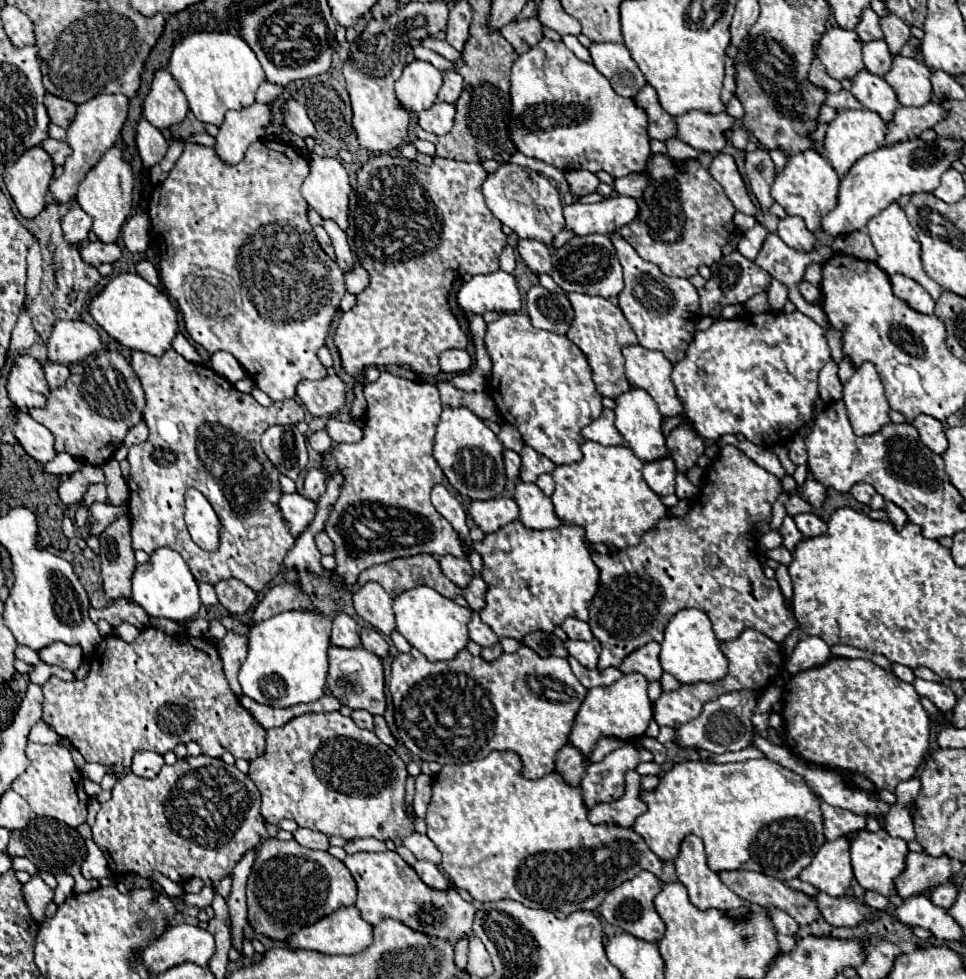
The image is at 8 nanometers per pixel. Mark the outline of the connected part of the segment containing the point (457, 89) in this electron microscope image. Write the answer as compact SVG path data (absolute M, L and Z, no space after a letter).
M449 69L443 73L443 87L439 91L439 101L447 101L447 103L455 103L459 99L463 91L463 77L455 71L455 69Z

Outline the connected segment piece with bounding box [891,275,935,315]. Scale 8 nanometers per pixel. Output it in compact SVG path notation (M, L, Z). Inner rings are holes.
M891 275L891 285L893 285L893 293L899 299L907 301L915 311L925 313L925 315L933 315L935 301L917 281L913 281L905 275Z

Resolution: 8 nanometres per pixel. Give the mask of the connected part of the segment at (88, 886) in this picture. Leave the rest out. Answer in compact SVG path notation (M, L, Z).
M33 817L29 821L29 825L25 829L17 829L11 833L11 841L9 841L9 847L7 847L7 853L11 857L27 857L29 861L35 863L37 869L47 869L51 873L57 873L57 871L67 871L69 875L73 875L75 879L75 885L77 885L77 891L79 893L85 893L85 891L93 891L99 887L99 883L93 879L93 881L87 881L83 875L81 875L81 863L85 859L85 843L83 843L83 837L73 831L69 825L63 825L55 819L47 819L47 817Z

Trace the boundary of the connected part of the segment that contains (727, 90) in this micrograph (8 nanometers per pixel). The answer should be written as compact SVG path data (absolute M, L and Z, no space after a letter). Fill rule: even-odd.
M725 55L725 81L723 81L723 91L721 91L721 97L723 97L723 103L727 105L727 101L735 95L735 67L733 67L733 61L729 55Z

